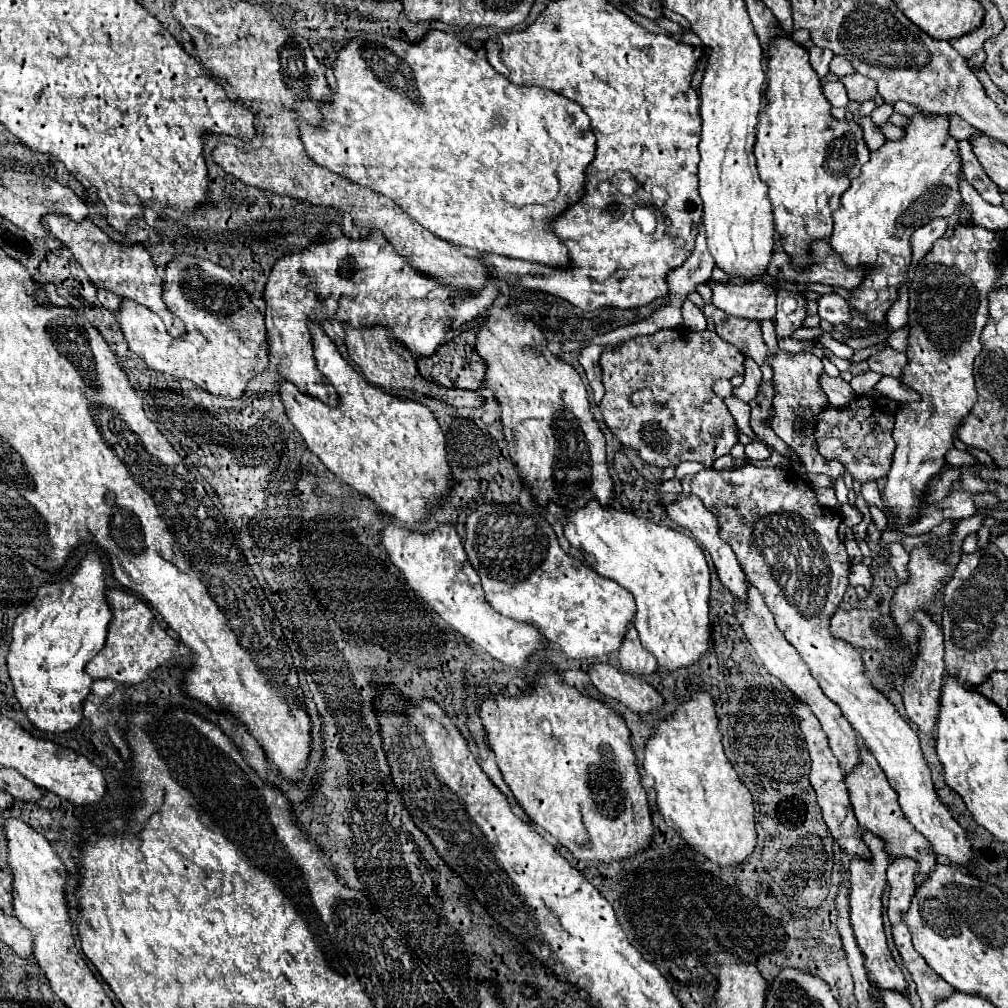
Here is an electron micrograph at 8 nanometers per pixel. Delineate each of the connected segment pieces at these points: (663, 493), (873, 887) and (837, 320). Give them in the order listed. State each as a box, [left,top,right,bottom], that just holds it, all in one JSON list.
[[657,478,681,502],[849,830,907,992],[817,292,851,324]]

